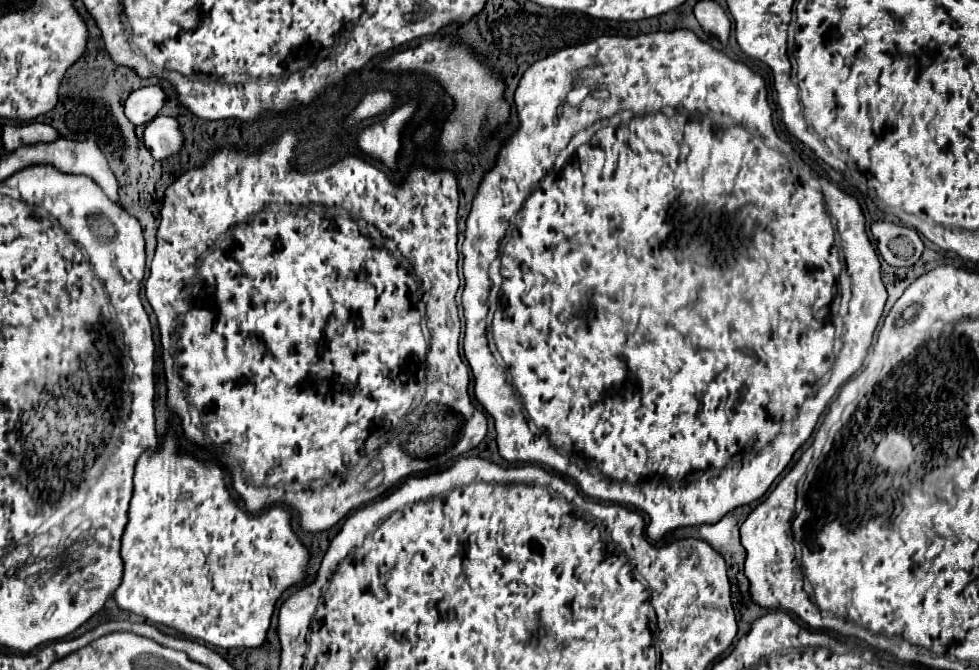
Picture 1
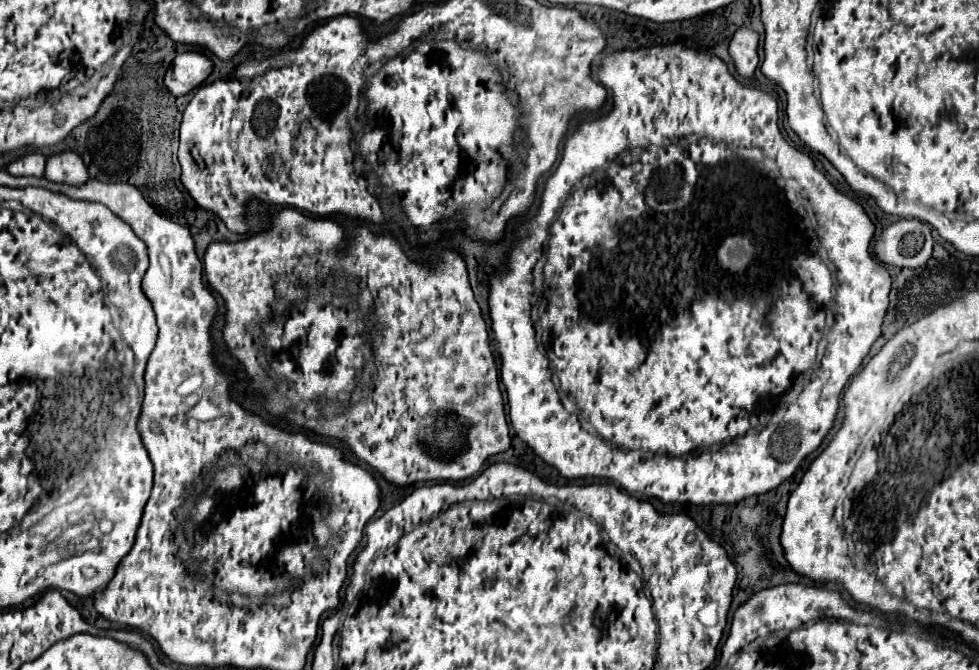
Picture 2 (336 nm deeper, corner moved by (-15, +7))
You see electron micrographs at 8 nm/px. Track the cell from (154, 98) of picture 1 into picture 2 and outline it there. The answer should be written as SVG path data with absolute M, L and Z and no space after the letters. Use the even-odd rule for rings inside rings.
M186 51L176 55L170 69L166 71L164 83L174 97L180 97L202 85L212 69L214 63L208 59L208 55L198 51Z

